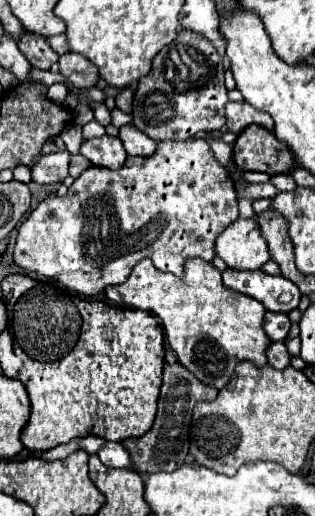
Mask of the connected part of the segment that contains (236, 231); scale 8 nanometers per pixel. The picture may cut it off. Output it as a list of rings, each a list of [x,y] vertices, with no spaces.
[[[255,218],[235,220],[215,244],[219,258],[235,270],[259,270],[265,262],[271,260],[267,242],[259,230]]]

